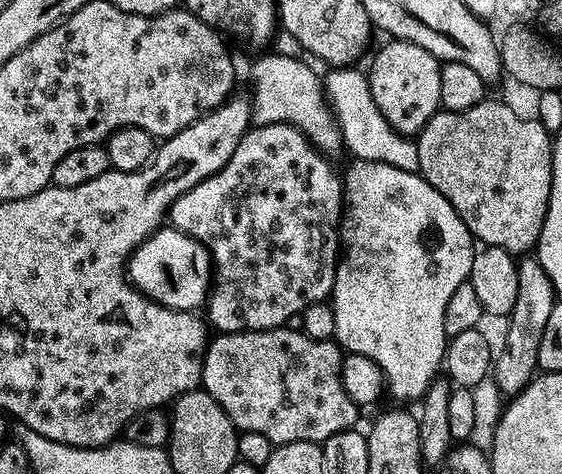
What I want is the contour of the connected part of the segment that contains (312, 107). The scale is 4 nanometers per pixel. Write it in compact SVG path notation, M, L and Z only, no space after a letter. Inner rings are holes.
M261 56L253 64L254 125L290 124L306 136L320 152L334 154L341 152L343 145L340 126L330 104L326 100L322 77L309 64L297 56Z

